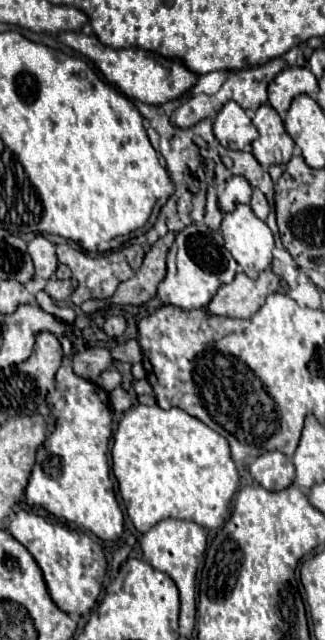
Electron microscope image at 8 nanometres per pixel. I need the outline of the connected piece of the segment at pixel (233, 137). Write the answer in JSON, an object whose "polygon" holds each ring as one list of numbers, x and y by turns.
{"polygon":[[227,102,217,114,213,122,213,132,215,138,229,150,247,150,251,142,259,136,259,132,251,124,251,118,235,102]]}

